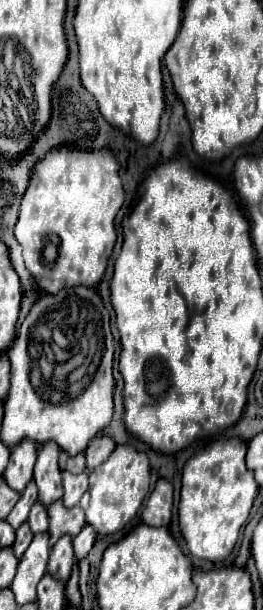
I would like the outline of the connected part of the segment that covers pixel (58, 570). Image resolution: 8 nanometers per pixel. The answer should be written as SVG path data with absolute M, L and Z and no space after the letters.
M59 537L59 541L51 547L47 571L53 577L59 577L59 579L67 581L69 573L71 573L71 567L73 567L73 561L75 561L75 555L73 555L71 537Z

